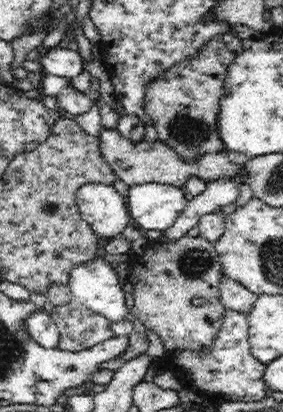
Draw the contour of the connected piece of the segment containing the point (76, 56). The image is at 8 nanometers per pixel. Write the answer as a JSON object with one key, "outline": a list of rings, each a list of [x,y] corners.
{"outline":[[[50,48],[38,58],[46,74],[72,79],[82,73],[82,57],[77,51],[67,48]]]}

